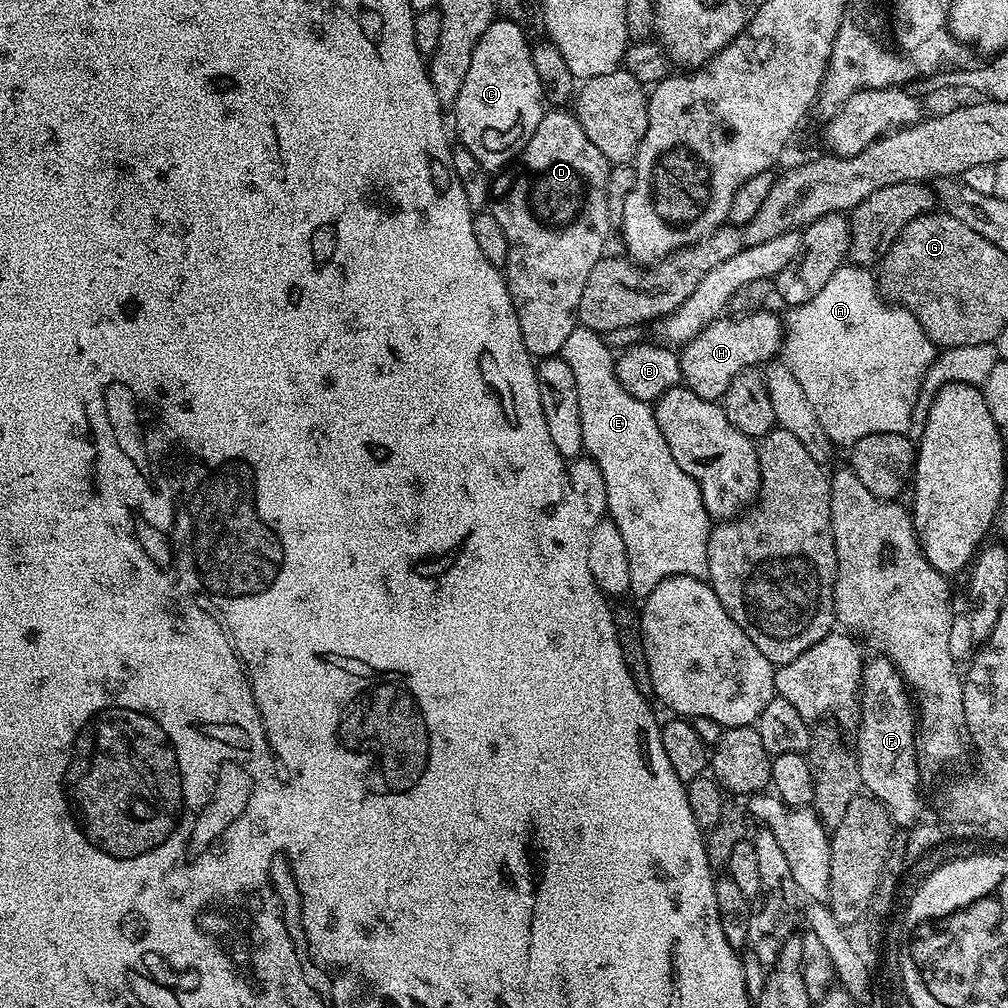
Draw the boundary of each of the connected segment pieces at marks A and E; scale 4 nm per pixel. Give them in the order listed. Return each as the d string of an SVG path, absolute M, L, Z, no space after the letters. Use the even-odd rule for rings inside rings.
M847 262L834 270L834 278L826 282L814 299L795 305L789 312L792 313L786 316L782 360L790 374L798 378L798 386L806 393L806 402L814 406L814 414L818 414L818 422L822 422L822 430L826 430L833 445L851 446L866 438L866 434L907 433L923 376L938 353L918 318L914 318L910 310L885 299L877 277L869 269Z
M577 326L570 330L570 338L566 338L566 346L562 346L559 356L574 374L574 383L578 385L578 414L582 414L582 438L584 452L602 470L602 478L606 482L606 498L608 499L608 516L622 530L622 538L626 541L626 554L630 557L630 592L638 598L645 598L664 579L676 575L707 577L708 575L708 534L712 531L713 521L702 502L702 494L698 490L698 482L674 462L674 454L670 454L670 446L666 446L666 438L662 438L662 430L658 430L658 422L653 405L647 400L634 398L634 394L626 394L626 390L616 377L614 352L608 349L603 335L589 328Z

